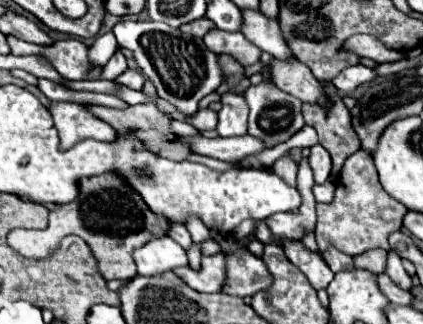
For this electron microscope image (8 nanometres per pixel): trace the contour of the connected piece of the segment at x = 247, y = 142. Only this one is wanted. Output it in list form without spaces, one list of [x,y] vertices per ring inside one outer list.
[[[246,134],[246,136],[234,136],[234,138],[204,138],[204,136],[196,136],[196,138],[188,138],[190,140],[190,148],[196,154],[204,154],[204,156],[212,156],[218,160],[226,160],[226,162],[238,162],[246,156],[254,156],[262,150],[266,150],[266,142],[260,142],[258,138]]]

